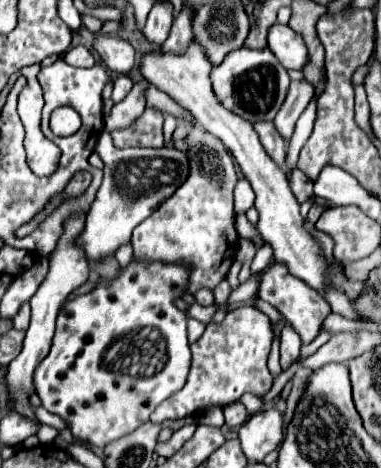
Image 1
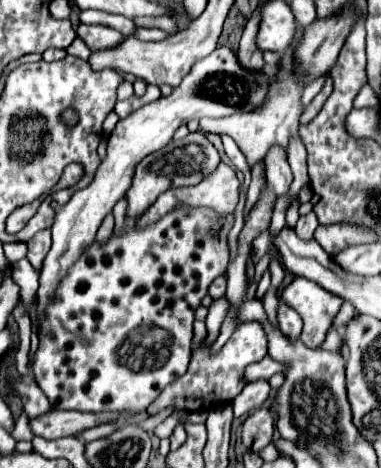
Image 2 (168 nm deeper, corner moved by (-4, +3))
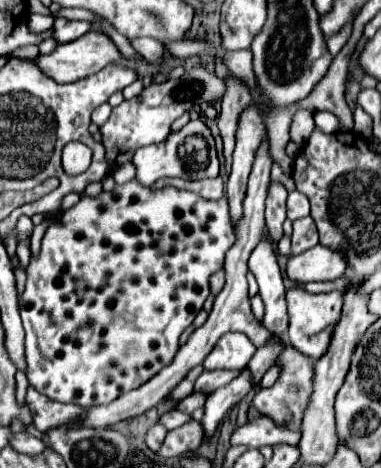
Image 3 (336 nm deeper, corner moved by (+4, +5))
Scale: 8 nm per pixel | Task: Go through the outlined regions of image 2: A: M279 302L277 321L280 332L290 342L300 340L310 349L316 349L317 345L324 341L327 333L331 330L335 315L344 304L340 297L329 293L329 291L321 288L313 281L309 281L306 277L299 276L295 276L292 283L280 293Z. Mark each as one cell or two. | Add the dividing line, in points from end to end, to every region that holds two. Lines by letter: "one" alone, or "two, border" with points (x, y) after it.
A: two, border (279, 300), (289, 306), (300, 317), (302, 322), (299, 334), (300, 339)

